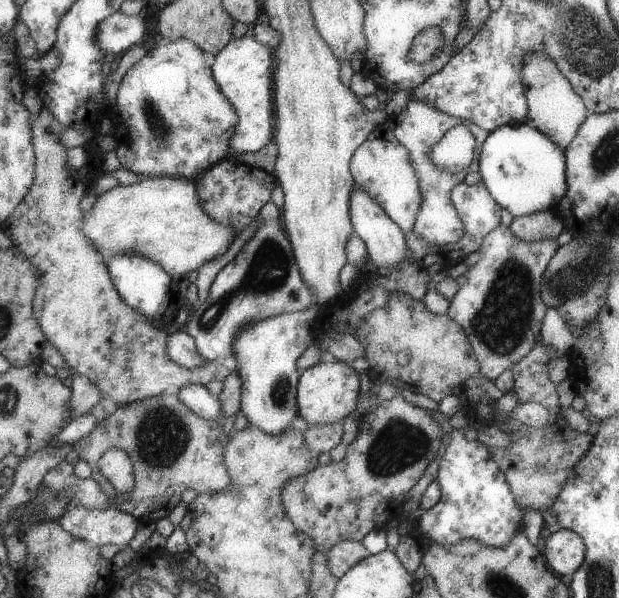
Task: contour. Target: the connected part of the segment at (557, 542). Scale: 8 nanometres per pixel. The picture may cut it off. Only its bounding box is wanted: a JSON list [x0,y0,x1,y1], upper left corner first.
[542,528,585,576]

